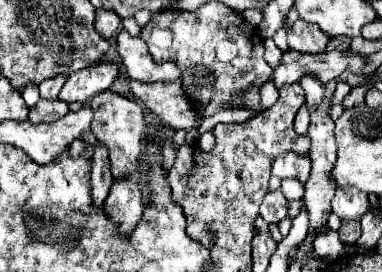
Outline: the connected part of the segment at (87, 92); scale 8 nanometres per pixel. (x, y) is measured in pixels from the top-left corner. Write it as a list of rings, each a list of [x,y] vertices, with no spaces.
[[[101,61],[93,67],[85,67],[69,75],[59,99],[65,103],[87,103],[87,99],[91,99],[93,95],[109,89],[117,77],[117,65],[111,61]]]

